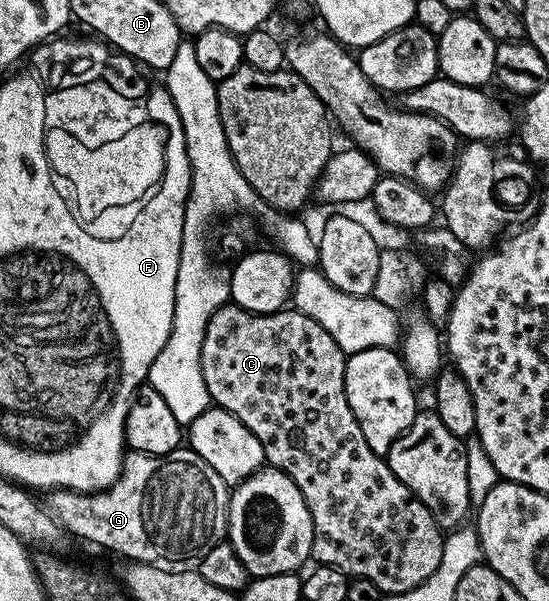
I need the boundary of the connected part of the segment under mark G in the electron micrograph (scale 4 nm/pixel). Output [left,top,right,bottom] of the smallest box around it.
[47,448,228,572]

